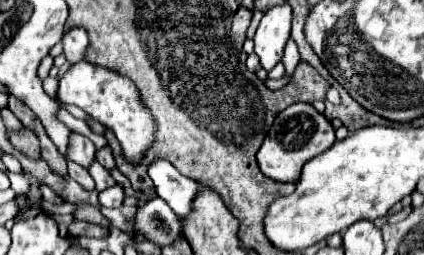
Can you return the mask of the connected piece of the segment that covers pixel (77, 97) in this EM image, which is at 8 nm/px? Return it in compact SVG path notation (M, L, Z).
M79 62L79 64L71 66L59 78L57 100L61 104L79 106L89 116L93 116L95 120L99 120L101 124L111 128L123 146L123 154L129 160L137 162L145 154L145 150L153 144L155 122L153 122L149 110L141 104L137 86L129 78L125 78L117 72L111 72L111 70L101 68L101 66L93 66L89 62Z

